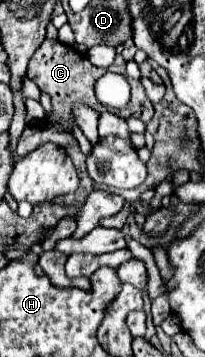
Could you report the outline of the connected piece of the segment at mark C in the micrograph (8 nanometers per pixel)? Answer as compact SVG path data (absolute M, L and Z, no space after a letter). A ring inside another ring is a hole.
M44 40L42 46L34 52L34 56L30 58L30 64L28 64L28 78L42 90L46 92L50 98L52 98L52 106L54 106L54 114L52 116L46 116L40 126L50 126L50 128L56 128L60 130L60 126L56 122L64 122L68 126L74 126L74 120L72 120L72 106L78 104L78 102L84 102L84 104L90 104L92 108L96 108L98 112L104 112L106 108L96 100L94 96L94 84L96 80L106 74L106 68L96 68L90 64L90 60L80 54L76 48L72 46L64 46L62 42L58 40Z

